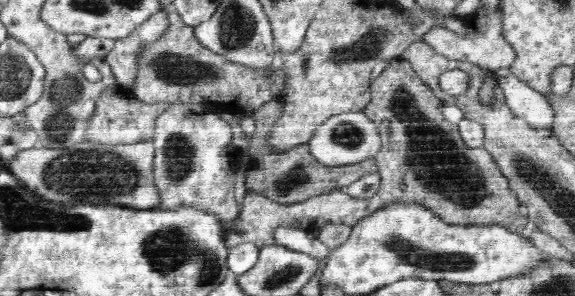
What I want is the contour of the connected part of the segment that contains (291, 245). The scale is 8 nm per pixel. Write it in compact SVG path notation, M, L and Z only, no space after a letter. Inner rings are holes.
M293 226L275 229L274 239L275 243L287 249L312 254L312 257L316 257L317 261L323 261L331 252L321 240L315 238L314 231L307 231Z

